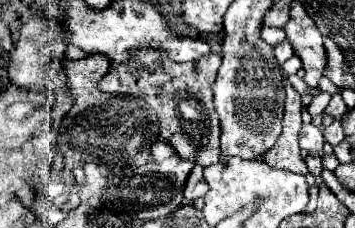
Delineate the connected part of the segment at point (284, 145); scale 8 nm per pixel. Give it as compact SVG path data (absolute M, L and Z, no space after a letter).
M284 79L286 85L286 107L284 107L284 129L282 135L278 137L276 145L266 151L264 161L274 167L274 169L284 169L284 171L296 171L306 175L306 163L300 157L300 147L298 147L298 137L300 137L300 129L302 129L302 103L300 103L300 95L294 91L294 87L290 85L288 79Z

